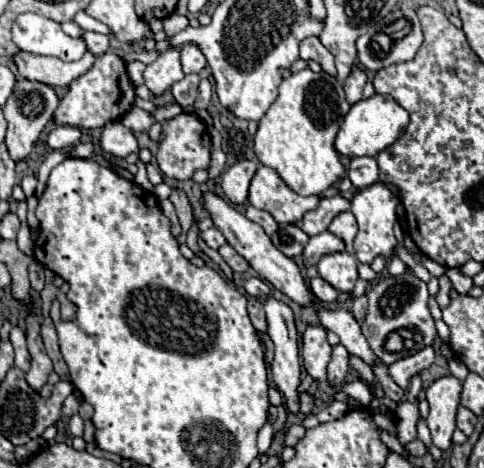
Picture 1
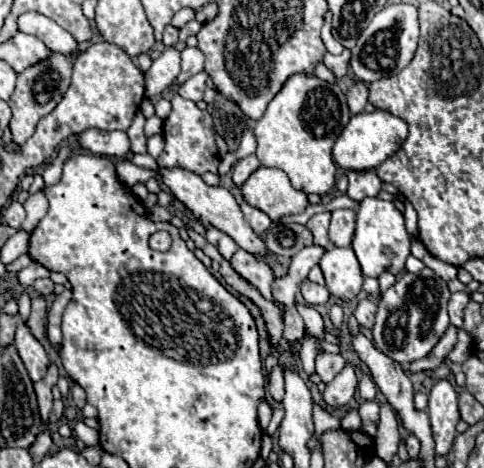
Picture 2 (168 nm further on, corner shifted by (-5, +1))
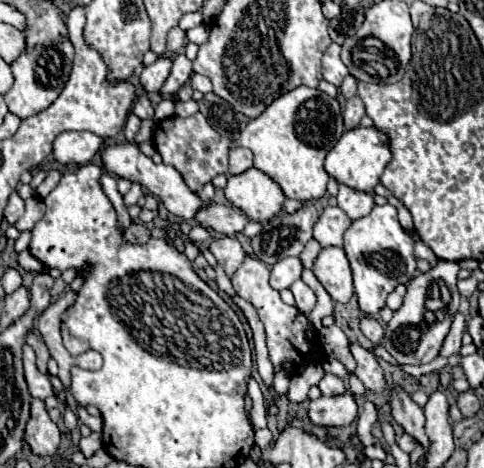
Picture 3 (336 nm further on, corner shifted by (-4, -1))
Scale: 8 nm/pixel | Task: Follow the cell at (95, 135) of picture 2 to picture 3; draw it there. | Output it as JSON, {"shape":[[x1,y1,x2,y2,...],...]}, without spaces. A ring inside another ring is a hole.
{"shape":[[66,131,54,139,54,159,62,165,86,165,102,143,104,139,90,131]]}

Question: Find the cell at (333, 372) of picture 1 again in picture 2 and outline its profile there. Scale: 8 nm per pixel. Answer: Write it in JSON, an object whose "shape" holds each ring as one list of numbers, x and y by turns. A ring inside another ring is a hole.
{"shape":[[347,363,345,369,331,383,327,383,327,389,323,391,323,399,327,405,341,407,351,401,355,389,357,389,357,375,353,371,353,365]]}

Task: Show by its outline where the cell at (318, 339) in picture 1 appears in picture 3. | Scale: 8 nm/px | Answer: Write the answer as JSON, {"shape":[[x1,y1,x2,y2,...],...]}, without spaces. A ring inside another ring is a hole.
{"shape":[[324,375,324,379,318,383,318,387,320,387,322,395,328,395,328,397,332,397,332,395,344,395,346,393,346,387,344,387,342,379,338,379,334,375]]}

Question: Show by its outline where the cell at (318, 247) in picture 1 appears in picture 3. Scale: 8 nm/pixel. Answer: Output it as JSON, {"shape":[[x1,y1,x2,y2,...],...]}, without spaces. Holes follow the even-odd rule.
{"shape":[[286,257,280,259,270,273,270,285,280,291,280,289,288,289,290,283,294,283,294,279,300,279,302,273,302,263,298,263,298,257]]}

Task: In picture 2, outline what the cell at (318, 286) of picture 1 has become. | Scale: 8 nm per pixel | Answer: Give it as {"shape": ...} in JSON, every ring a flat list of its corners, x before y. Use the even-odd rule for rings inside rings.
{"shape":[[309,279,301,283,301,293,303,293,303,297,305,297,305,301,307,301,309,305,323,305,323,303,327,303,329,297,331,297,331,293,327,291,327,287,317,285,317,283,309,281]]}

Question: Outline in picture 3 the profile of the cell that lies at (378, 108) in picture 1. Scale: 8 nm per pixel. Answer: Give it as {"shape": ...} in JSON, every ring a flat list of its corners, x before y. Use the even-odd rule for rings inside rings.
{"shape":[[356,127,354,131,346,131,338,143,330,149,326,155,324,169,330,177,334,177,338,183,344,183,356,191,364,193,374,193,374,187,380,181,380,175,388,161,392,159,390,147,388,147,388,137,382,135,376,127]]}

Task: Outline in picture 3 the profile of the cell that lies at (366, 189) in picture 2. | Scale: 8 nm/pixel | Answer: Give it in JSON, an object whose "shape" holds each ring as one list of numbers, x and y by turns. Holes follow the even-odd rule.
{"shape":[[340,185,340,191,336,195,336,201,338,201,338,207,352,221,356,221,360,217,366,217,372,211,372,207,374,207,372,195,362,193,362,191,350,191,350,187,346,187,346,185]]}

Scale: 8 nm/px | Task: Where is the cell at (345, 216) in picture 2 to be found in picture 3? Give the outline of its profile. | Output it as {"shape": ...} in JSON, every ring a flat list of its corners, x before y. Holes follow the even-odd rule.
{"shape":[[326,207,314,225,314,239,322,247,342,247,342,235,350,223,340,207]]}

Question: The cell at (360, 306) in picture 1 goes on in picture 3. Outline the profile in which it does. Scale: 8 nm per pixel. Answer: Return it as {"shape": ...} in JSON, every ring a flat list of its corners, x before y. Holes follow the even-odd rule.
{"shape":[[362,317,360,329,362,329,362,333,364,333,374,345,378,345,378,343,382,341,382,337,384,337,384,329,382,329,382,325,380,325,378,319,366,319,366,317]]}

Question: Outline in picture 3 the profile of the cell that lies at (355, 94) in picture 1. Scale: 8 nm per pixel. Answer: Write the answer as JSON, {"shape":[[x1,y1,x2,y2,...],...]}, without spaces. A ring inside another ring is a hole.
{"shape":[[356,95,356,97,348,99,346,107,344,107,344,125,346,125,346,129,356,129,360,125,362,117,364,117,364,103]]}

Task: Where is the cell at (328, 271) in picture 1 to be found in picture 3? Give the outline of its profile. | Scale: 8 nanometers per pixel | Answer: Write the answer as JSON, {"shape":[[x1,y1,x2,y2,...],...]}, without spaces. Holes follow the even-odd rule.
{"shape":[[340,247,322,249,312,271,334,301,346,303,354,295,354,285,350,283,350,265,346,263,346,253]]}

